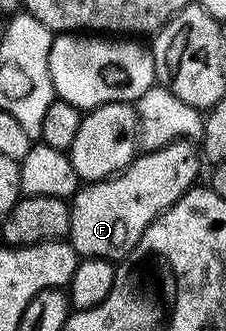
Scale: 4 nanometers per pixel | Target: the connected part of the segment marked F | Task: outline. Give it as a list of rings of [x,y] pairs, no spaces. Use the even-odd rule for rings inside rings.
[[[189,138],[175,139],[165,147],[135,155],[123,171],[109,179],[79,186],[70,203],[68,242],[87,259],[125,259],[144,237],[144,229],[199,182],[198,163],[199,148]]]

